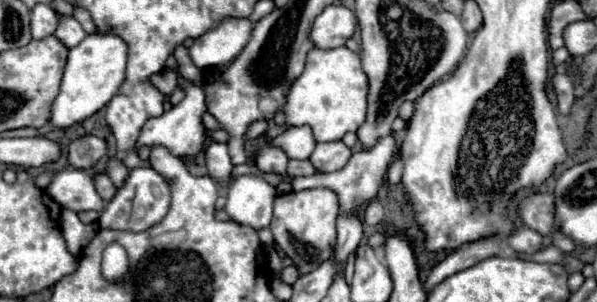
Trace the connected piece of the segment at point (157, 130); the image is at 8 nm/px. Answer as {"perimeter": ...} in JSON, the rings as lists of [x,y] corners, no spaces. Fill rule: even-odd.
{"perimeter":[[[178,78],[178,88],[184,90],[184,100],[180,104],[176,104],[174,108],[170,108],[168,112],[164,112],[162,116],[156,116],[156,118],[150,118],[142,130],[140,130],[140,136],[136,140],[136,150],[140,150],[142,146],[148,146],[148,148],[156,148],[156,146],[164,146],[170,150],[170,154],[178,156],[178,158],[184,158],[184,156],[192,156],[196,158],[202,150],[204,150],[204,144],[206,144],[206,128],[202,124],[202,116],[206,114],[206,92],[202,86],[186,80],[186,78]]]}

